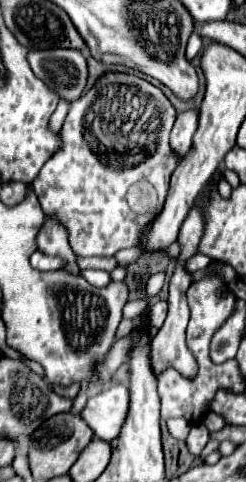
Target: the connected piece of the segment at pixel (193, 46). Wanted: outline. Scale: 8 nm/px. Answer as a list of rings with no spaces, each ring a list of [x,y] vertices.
[[[192,33],[192,35],[190,35],[190,39],[188,39],[188,47],[186,47],[186,59],[188,59],[188,61],[192,61],[192,59],[200,53],[202,45],[204,45],[202,37],[200,37],[198,33]]]

